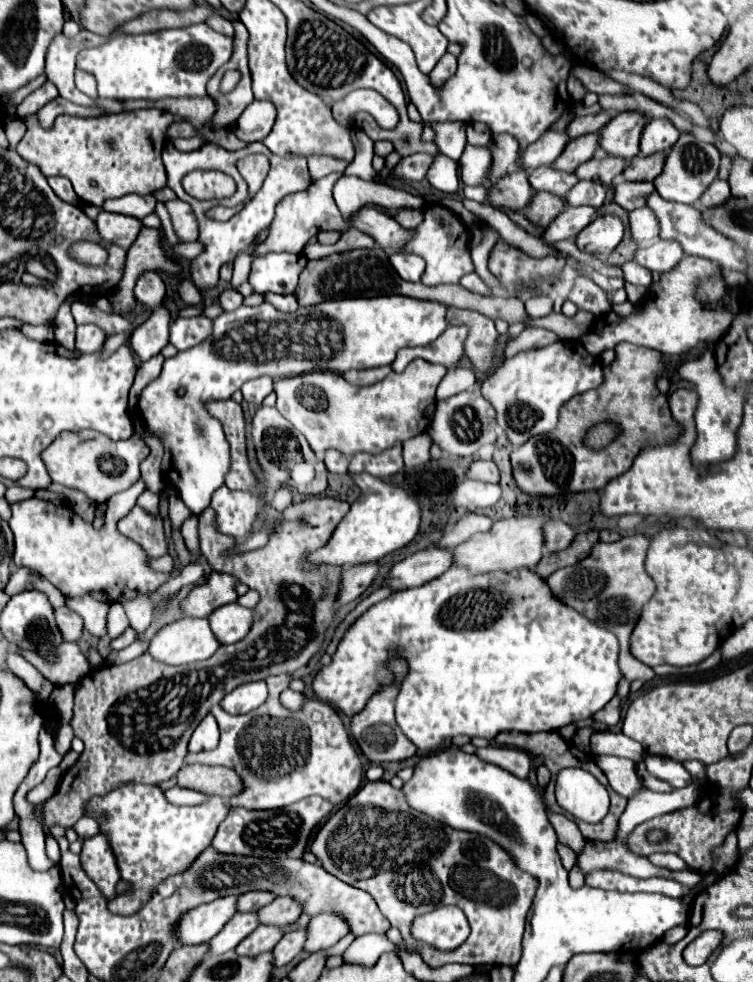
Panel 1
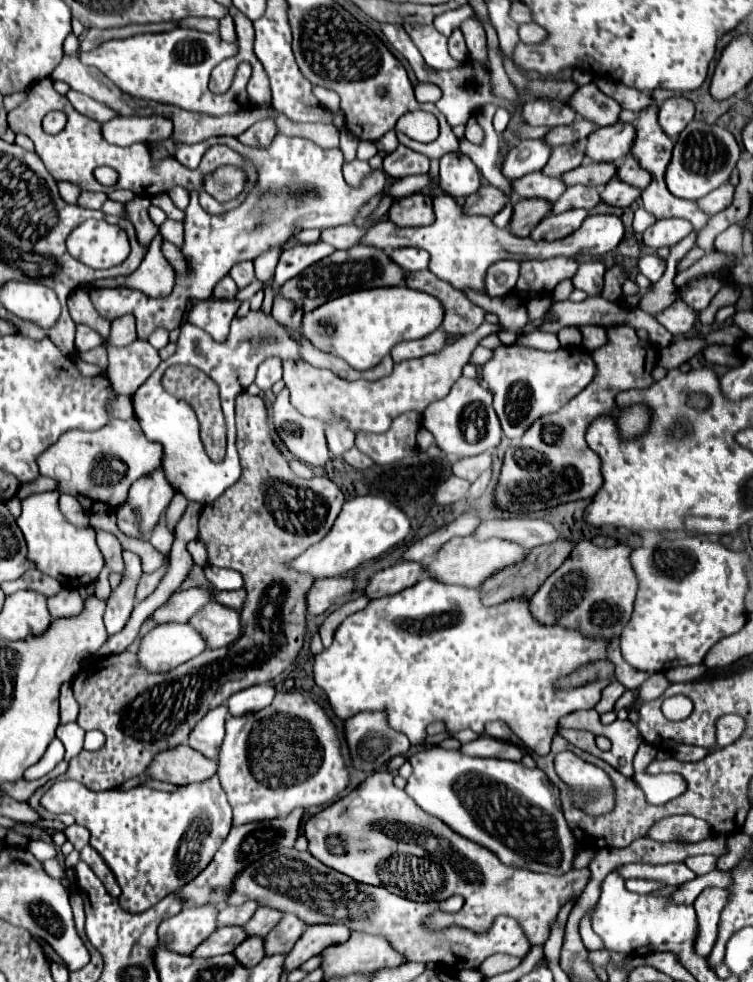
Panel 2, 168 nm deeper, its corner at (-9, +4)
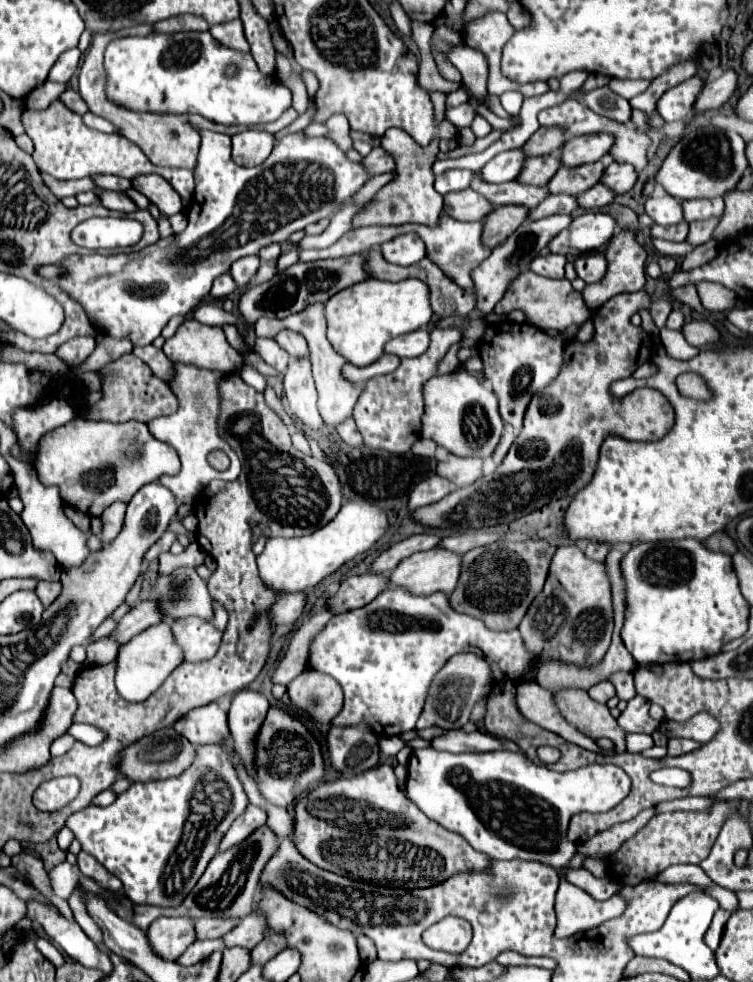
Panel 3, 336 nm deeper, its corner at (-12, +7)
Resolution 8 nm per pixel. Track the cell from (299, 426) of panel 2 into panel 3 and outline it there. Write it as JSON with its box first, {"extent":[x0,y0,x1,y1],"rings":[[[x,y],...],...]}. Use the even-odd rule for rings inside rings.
{"extent":[284,358,322,428],"rings":[[[298,358],[292,360],[286,374],[284,374],[284,392],[288,398],[288,408],[300,422],[304,422],[308,428],[320,428],[322,418],[316,408],[316,388],[312,380],[312,370],[310,370],[310,360],[308,358]]]}

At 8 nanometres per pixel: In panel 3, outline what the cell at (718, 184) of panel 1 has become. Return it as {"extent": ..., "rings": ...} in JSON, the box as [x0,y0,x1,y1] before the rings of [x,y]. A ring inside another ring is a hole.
{"extent":[682,198,724,222],"rings":[[[714,198],[714,200],[688,200],[682,202],[684,210],[684,220],[694,222],[694,220],[710,220],[710,218],[720,218],[724,212],[724,200]]]}

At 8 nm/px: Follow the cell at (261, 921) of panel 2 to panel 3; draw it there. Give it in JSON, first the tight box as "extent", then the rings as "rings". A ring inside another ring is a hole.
{"extent":[222,914,266,950],"rings":[[[248,914],[244,920],[240,920],[240,924],[236,924],[228,934],[222,936],[222,942],[226,948],[246,948],[252,950],[262,938],[266,936],[266,928],[264,928],[264,918],[260,914]]]}

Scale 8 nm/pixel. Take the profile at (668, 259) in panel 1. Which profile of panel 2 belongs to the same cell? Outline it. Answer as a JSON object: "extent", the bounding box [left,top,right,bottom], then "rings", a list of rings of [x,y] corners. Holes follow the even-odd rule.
{"extent":[643,219,693,251],"rings":[[[659,219],[653,227],[649,227],[643,233],[643,243],[655,251],[661,247],[671,249],[691,231],[693,231],[693,227],[689,227],[689,223],[685,223],[685,219]]]}

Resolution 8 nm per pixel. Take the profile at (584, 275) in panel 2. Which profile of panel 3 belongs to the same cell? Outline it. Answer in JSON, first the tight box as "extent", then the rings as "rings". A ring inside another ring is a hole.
{"extent":[574,252,606,284],"rings":[[[600,252],[582,254],[582,256],[578,256],[574,260],[576,274],[586,284],[594,283],[604,276],[604,272],[606,272],[606,260],[604,260],[603,255]]]}

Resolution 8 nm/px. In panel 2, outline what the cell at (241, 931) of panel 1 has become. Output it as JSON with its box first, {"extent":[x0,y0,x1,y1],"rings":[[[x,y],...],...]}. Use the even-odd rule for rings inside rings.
{"extent":[193,925,247,957],"rings":[[[237,925],[219,927],[209,939],[205,939],[205,943],[201,943],[201,947],[197,947],[193,955],[195,957],[215,957],[223,953],[233,953],[235,947],[243,943],[245,939],[247,939],[247,931],[243,927],[237,927]]]}

